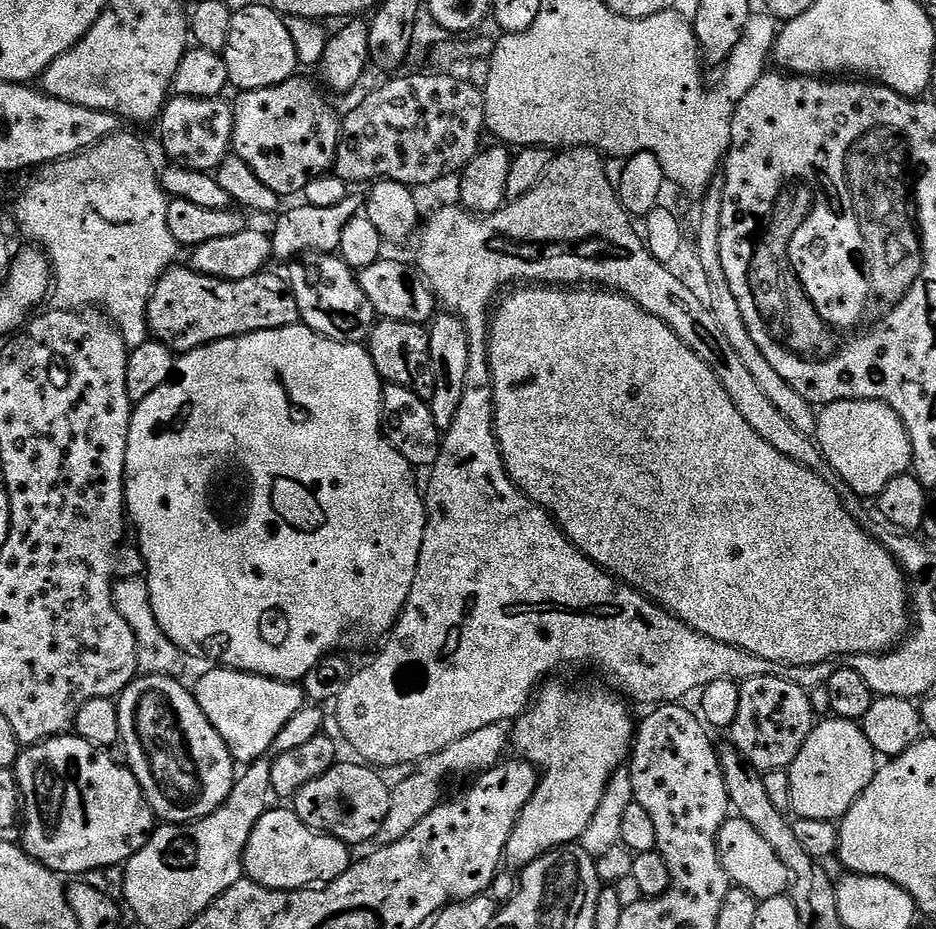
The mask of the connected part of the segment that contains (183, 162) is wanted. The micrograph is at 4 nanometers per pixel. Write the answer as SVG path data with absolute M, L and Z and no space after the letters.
M173 95L158 117L160 144L173 165L199 172L215 173L218 165L232 152L235 107L227 99L186 98Z

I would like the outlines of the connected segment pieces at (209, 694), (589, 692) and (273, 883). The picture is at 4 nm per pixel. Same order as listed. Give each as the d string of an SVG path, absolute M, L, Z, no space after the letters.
M212 666L209 672L202 673L200 681L194 687L194 695L202 714L206 714L214 730L218 730L232 759L240 766L248 766L253 760L267 757L273 751L272 744L279 732L306 704L305 692L299 683L272 680L269 676L256 676L252 672L240 672L236 668L223 666Z
M547 684L535 693L528 711L518 717L514 724L516 729L513 727L510 732L510 744L514 752L516 748L515 755L543 769L535 794L528 799L528 805L522 810L510 834L506 864L515 870L523 870L544 852L579 841L599 808L608 780L625 763L634 743L634 720L632 724L632 716L627 708L629 705L619 695L616 697L608 688L576 689L567 688L564 684Z
M284 808L265 810L262 818L254 826L250 838L246 842L244 851L244 876L267 888L277 888L283 892L295 892L297 888L310 888L329 884L331 880L337 880L350 866L348 860L349 845L342 843L338 838L316 832L310 826L306 826L296 817L295 811Z

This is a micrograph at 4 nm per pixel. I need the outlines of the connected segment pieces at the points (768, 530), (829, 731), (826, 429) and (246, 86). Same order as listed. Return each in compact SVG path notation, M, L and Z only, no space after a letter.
M520 286L517 292L509 291L504 301L501 299L495 305L490 316L490 327L488 329L488 365L492 371L492 406L496 409L496 443L498 455L504 460L504 468L508 472L512 483L534 503L539 504L549 516L553 517L562 529L565 536L588 557L594 564L609 573L615 574L623 583L633 587L637 592L645 593L649 600L660 605L661 608L678 617L688 627L703 636L714 638L723 644L729 644L735 648L742 648L751 656L762 658L766 662L778 662L779 664L793 664L794 666L810 666L821 664L827 660L839 661L839 656L851 658L853 656L879 656L882 652L891 652L909 635L910 632L910 584L906 579L900 564L888 553L888 549L872 535L869 529L861 526L857 520L844 509L840 502L840 495L828 485L814 470L810 470L805 464L799 464L790 459L786 454L778 454L770 442L766 442L738 414L734 402L730 402L730 394L718 382L713 365L707 364L694 350L689 348L678 339L660 319L652 316L649 312L639 308L634 301L627 296L621 296L611 290L569 290L564 286Z
M821 719L802 750L798 750L798 758L786 769L790 778L791 811L799 818L839 821L852 809L852 803L864 793L866 786L870 786L877 767L878 753L857 721Z
M839 400L833 404L825 404L819 409L814 439L820 451L828 460L828 464L862 498L879 497L882 490L894 478L905 475L912 467L912 447L906 434L906 426L890 406L880 400Z
M257 2L254 6L246 6L246 10L238 10L232 14L230 34L226 38L222 55L226 62L229 85L240 92L253 92L270 86L278 86L297 75L300 64L300 56L294 50L294 38L290 38L287 19L268 2Z

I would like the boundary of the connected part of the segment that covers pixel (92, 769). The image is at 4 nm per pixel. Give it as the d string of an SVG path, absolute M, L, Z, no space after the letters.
M75 734L53 736L51 740L21 751L14 771L22 801L22 847L37 864L65 877L75 877L95 868L123 865L135 852L142 850L142 846L146 846L154 831L152 807L132 769L121 761L120 765L112 756L115 755L90 746L90 742Z

